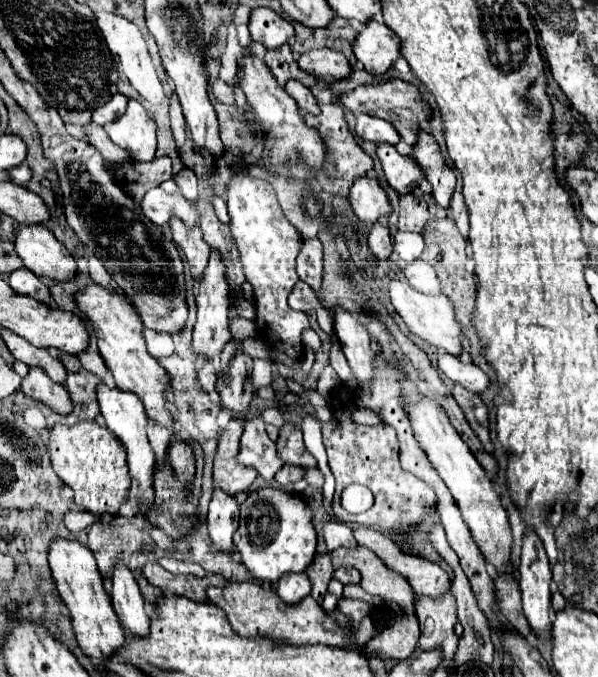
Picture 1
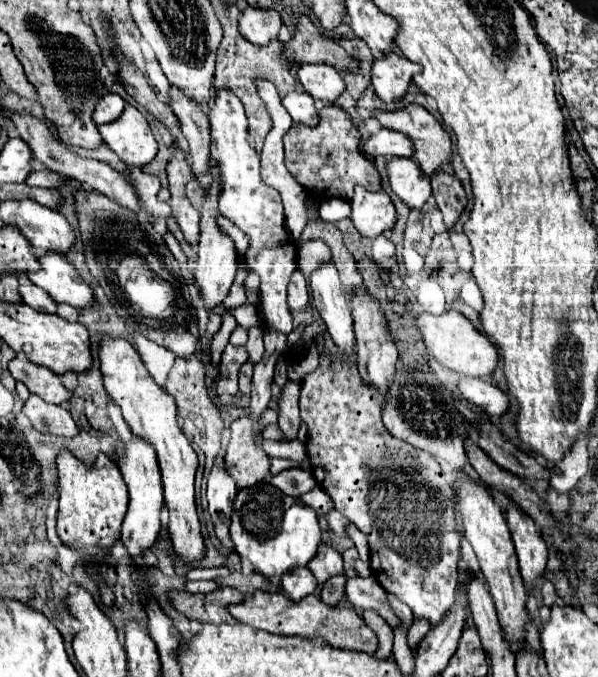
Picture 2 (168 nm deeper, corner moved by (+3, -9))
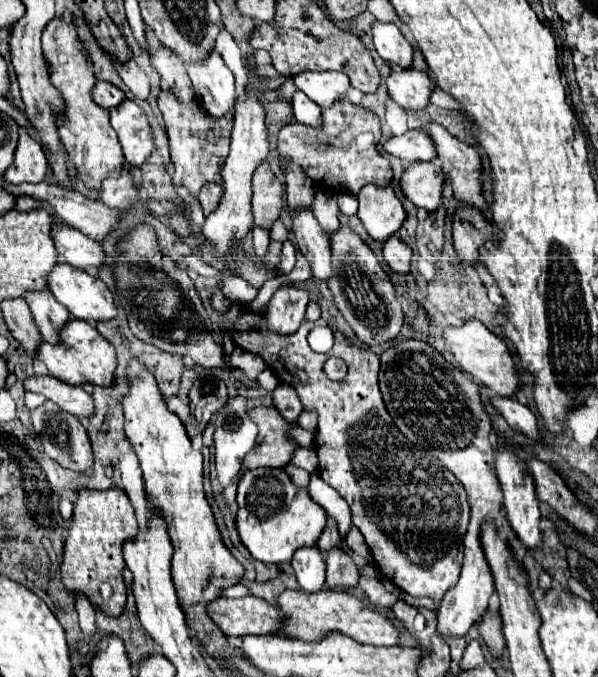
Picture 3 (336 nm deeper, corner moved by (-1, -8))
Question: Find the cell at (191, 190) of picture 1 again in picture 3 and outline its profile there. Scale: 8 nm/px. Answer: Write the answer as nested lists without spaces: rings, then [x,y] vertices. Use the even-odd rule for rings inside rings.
[[[205,184],[201,188],[201,194],[199,194],[199,202],[201,202],[201,208],[203,208],[203,214],[209,216],[211,210],[219,204],[219,198],[221,198],[221,186],[219,184]]]

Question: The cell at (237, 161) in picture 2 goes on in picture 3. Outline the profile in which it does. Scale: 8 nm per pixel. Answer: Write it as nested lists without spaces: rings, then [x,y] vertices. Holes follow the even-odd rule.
[[[211,52],[201,64],[189,64],[187,72],[207,114],[213,118],[223,118],[225,114],[233,112],[237,102],[235,78],[217,52]]]

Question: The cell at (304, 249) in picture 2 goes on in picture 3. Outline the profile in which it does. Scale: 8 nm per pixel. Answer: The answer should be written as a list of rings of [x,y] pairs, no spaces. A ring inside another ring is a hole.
[[[317,192],[315,196],[315,204],[313,204],[313,214],[319,220],[319,224],[323,226],[327,236],[333,236],[339,230],[339,208],[337,208],[337,196],[335,194],[327,194],[327,192]]]

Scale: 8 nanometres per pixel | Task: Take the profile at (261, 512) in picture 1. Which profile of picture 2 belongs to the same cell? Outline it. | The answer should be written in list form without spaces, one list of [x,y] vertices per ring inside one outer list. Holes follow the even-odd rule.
[[[267,481],[239,489],[231,513],[231,539],[237,555],[241,559],[249,559],[261,575],[273,577],[285,573],[281,585],[285,595],[293,601],[299,601],[317,591],[313,573],[303,565],[307,565],[307,561],[311,561],[311,557],[317,553],[321,543],[321,527],[315,509],[307,507],[301,499],[285,495]]]

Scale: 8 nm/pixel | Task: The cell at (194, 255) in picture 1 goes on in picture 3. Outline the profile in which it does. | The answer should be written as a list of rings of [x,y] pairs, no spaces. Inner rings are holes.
[[[177,102],[177,138],[171,138],[169,136],[169,144],[171,144],[171,162],[173,162],[173,184],[181,184],[185,186],[191,196],[197,196],[201,186],[206,183],[222,184],[222,178],[219,176],[221,172],[221,164],[225,162],[227,158],[227,152],[229,152],[229,136],[231,136],[231,126],[233,126],[233,116],[225,116],[221,120],[215,120],[211,118],[207,112],[203,112],[201,106],[183,106]]]

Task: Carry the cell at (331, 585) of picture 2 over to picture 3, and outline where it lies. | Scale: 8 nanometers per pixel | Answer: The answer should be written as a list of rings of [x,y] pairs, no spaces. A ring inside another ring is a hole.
[[[341,550],[327,552],[327,588],[353,588],[359,582],[359,570],[357,564]]]

